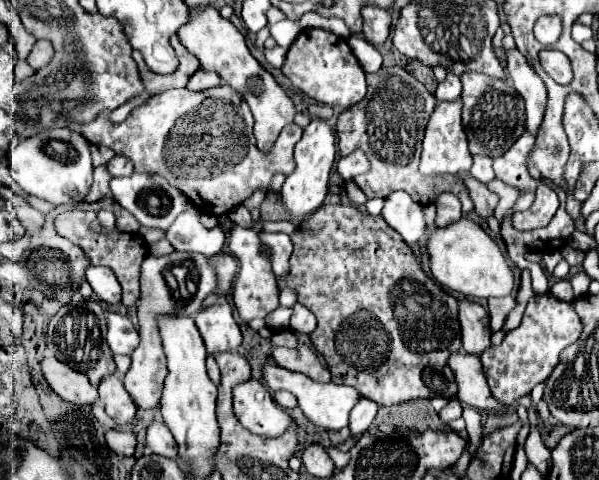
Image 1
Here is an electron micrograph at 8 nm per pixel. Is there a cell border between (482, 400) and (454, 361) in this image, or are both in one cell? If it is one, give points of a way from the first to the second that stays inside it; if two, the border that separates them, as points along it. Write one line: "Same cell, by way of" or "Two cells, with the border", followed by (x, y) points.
Same cell, by way of (467, 381)

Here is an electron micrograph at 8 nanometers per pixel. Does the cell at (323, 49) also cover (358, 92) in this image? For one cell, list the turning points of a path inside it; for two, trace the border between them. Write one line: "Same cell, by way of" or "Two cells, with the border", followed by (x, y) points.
Same cell, by way of (334, 77)

